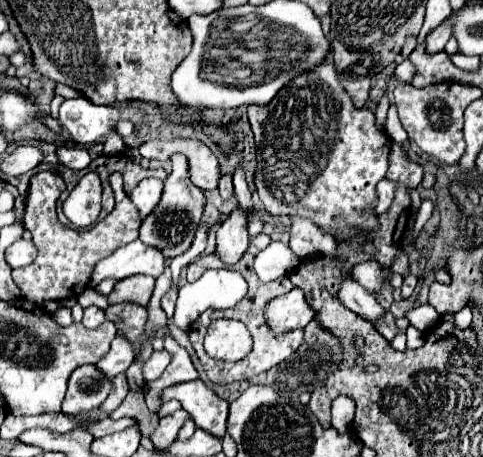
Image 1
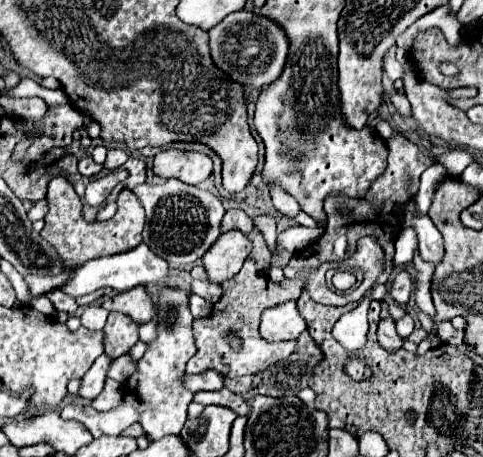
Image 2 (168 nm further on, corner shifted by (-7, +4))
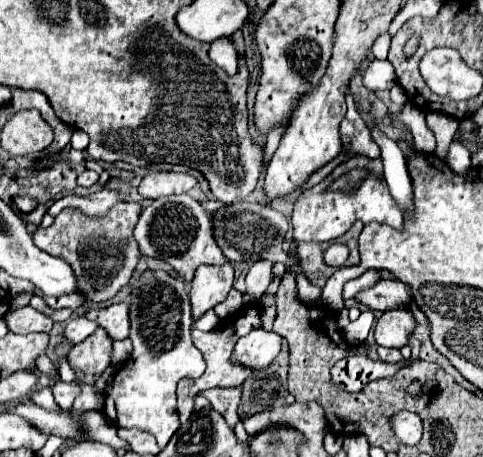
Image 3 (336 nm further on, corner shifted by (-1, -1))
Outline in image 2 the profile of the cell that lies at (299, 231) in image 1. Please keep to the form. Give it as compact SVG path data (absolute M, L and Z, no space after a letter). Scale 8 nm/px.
M271 189L271 199L273 199L275 209L281 211L283 215L287 215L287 217L297 217L299 211L301 211L297 201L291 195L287 195L285 191L281 191L281 189Z

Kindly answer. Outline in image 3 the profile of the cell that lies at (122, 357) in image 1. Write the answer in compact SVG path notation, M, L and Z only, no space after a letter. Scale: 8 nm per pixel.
M57 382L53 386L53 396L55 396L55 402L61 410L71 410L71 404L75 400L75 396L79 394L79 386L77 384L65 384L65 382Z

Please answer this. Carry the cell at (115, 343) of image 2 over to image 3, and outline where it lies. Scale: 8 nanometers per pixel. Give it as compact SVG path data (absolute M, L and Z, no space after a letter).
M97 328L93 336L83 340L81 344L75 344L69 350L67 362L75 370L75 374L81 382L85 382L85 384L95 384L97 382L97 378L109 366L111 344L113 342L105 334L105 330Z

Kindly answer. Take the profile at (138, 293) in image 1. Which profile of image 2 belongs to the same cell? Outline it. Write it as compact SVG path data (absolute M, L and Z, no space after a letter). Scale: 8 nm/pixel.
M137 285L135 289L113 295L111 299L107 299L103 303L103 307L107 311L125 313L137 323L147 323L155 315L155 303L153 303L149 291L145 289L145 285Z

